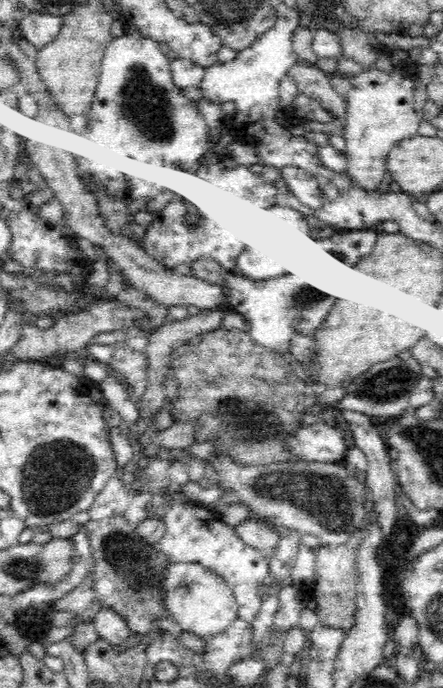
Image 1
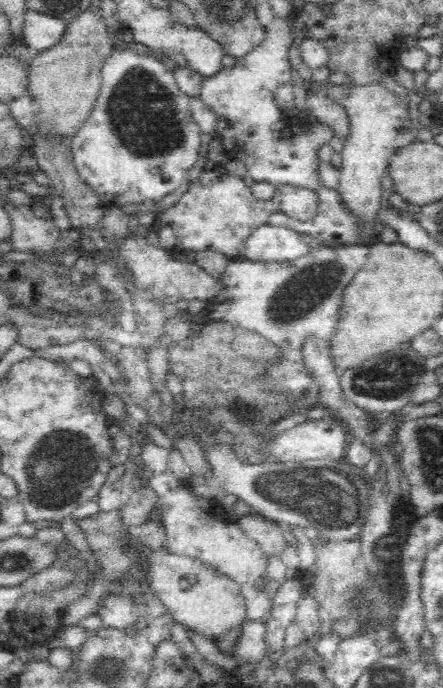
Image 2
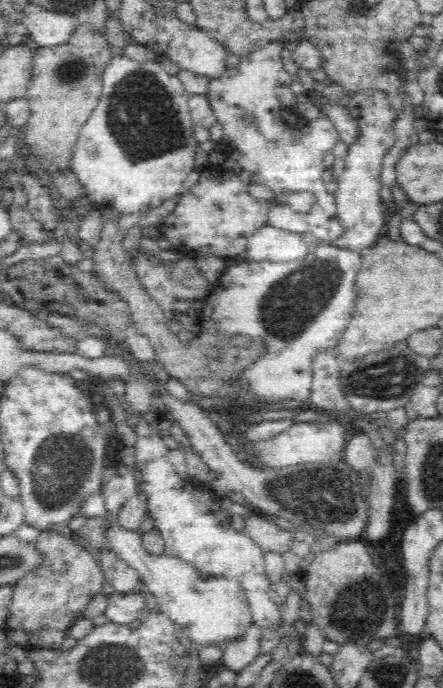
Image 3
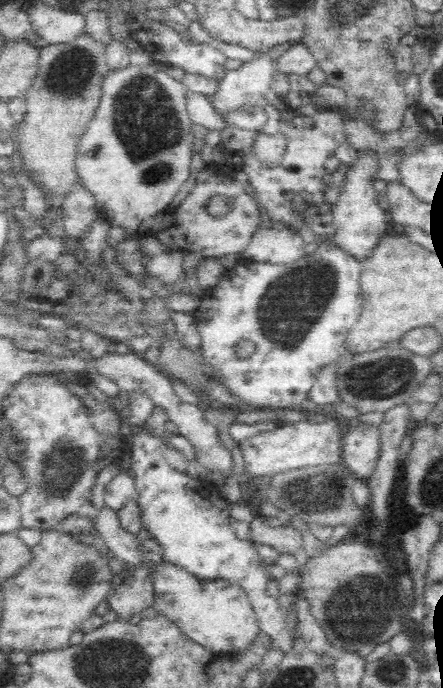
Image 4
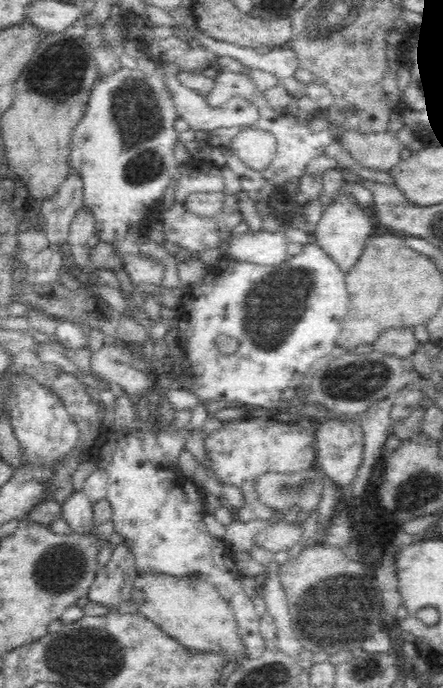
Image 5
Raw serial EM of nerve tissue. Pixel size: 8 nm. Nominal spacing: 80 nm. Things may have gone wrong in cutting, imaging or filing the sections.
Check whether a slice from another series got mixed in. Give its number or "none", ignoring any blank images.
none

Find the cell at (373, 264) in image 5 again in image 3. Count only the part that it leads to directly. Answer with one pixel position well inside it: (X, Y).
(401, 290)

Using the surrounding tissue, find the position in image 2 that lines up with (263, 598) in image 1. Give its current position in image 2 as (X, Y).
(266, 591)

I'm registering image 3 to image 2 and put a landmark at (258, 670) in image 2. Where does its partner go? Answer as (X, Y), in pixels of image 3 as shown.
(258, 670)

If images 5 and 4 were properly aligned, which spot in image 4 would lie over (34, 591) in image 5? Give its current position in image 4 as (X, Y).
(60, 599)

